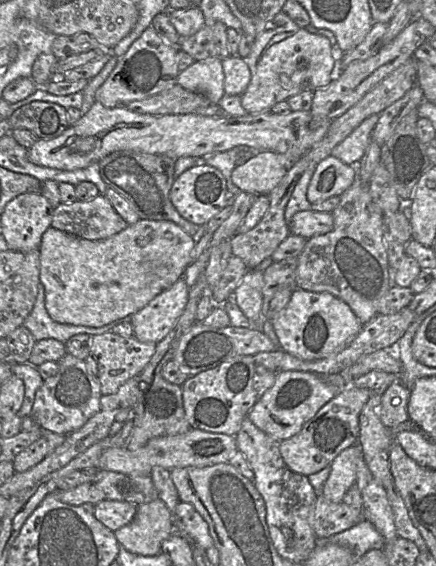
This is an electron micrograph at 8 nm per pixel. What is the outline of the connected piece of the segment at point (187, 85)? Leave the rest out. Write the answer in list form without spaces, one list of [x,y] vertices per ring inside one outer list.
[[[219,57],[194,61],[179,72],[176,84],[182,88],[204,95],[212,103],[218,104],[225,94],[224,72]]]

